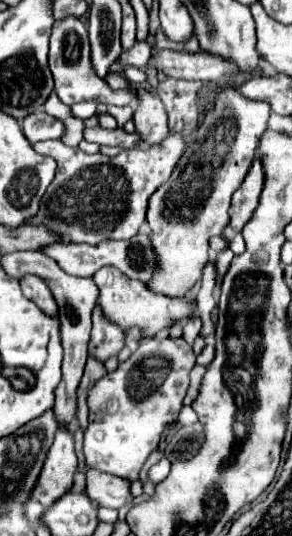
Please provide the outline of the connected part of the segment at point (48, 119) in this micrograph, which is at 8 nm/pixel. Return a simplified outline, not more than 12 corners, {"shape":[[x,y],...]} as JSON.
{"shape":[[43,110],[21,128],[31,144],[61,138],[63,124]]}

